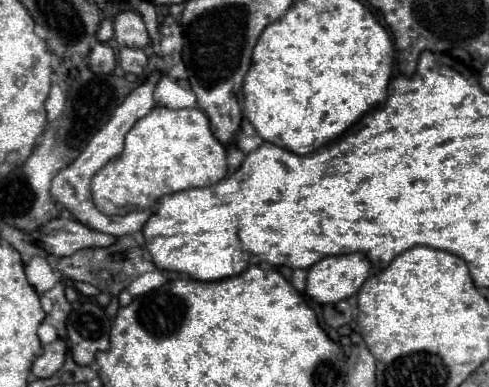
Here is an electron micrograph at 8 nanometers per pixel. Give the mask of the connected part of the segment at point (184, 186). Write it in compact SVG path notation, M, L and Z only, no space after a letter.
M155 106L127 132L123 152L93 176L93 202L103 214L153 208L161 196L211 186L223 180L227 176L225 152L225 146L213 136L209 118L203 110L171 110Z

